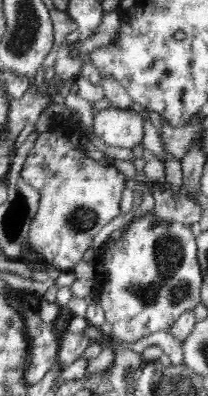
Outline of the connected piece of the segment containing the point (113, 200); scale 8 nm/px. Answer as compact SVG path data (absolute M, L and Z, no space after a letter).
M65 112L65 116L59 115L52 118L49 128L41 130L37 143L31 146L31 152L23 162L21 176L39 193L40 199L31 221L28 232L28 246L43 256L49 265L65 271L72 271L82 260L85 250L91 248L93 237L105 224L109 224L113 218L120 214L121 194L125 190L125 175L114 165L107 165L104 161L95 161L85 155L85 150L69 144L67 138L70 134L79 134L81 131L81 119L79 116Z

